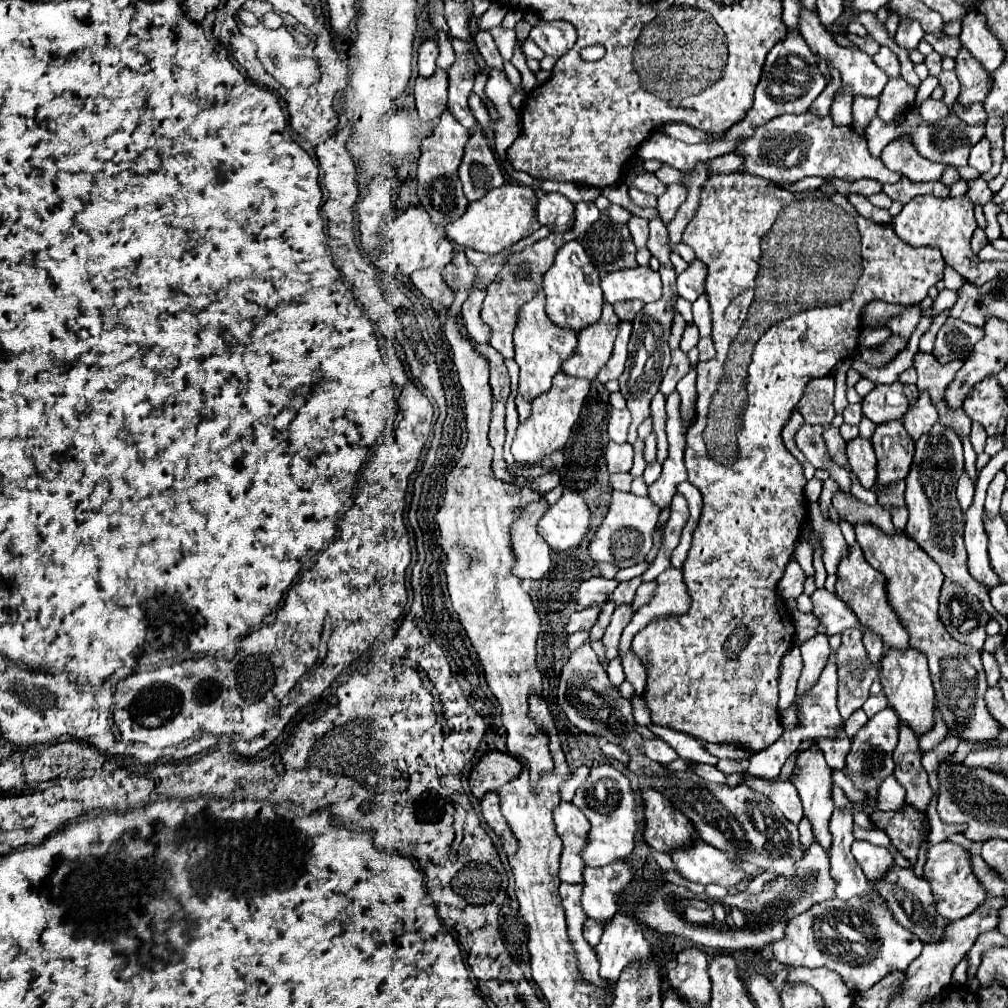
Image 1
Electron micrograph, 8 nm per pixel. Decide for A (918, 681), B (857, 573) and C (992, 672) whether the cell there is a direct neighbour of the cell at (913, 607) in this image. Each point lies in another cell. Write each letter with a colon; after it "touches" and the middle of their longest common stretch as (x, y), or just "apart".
A: touches (928, 671)
B: touches (886, 594)
C: touches (983, 669)

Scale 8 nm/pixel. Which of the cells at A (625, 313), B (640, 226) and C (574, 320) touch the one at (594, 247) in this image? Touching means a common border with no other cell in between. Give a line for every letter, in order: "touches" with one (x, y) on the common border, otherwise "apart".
A: apart
B: touches (631, 236)
C: touches (590, 258)

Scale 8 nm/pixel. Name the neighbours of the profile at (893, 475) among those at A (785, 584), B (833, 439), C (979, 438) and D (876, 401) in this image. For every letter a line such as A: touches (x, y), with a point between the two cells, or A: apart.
A: apart
B: apart
C: apart
D: touches (889, 421)

